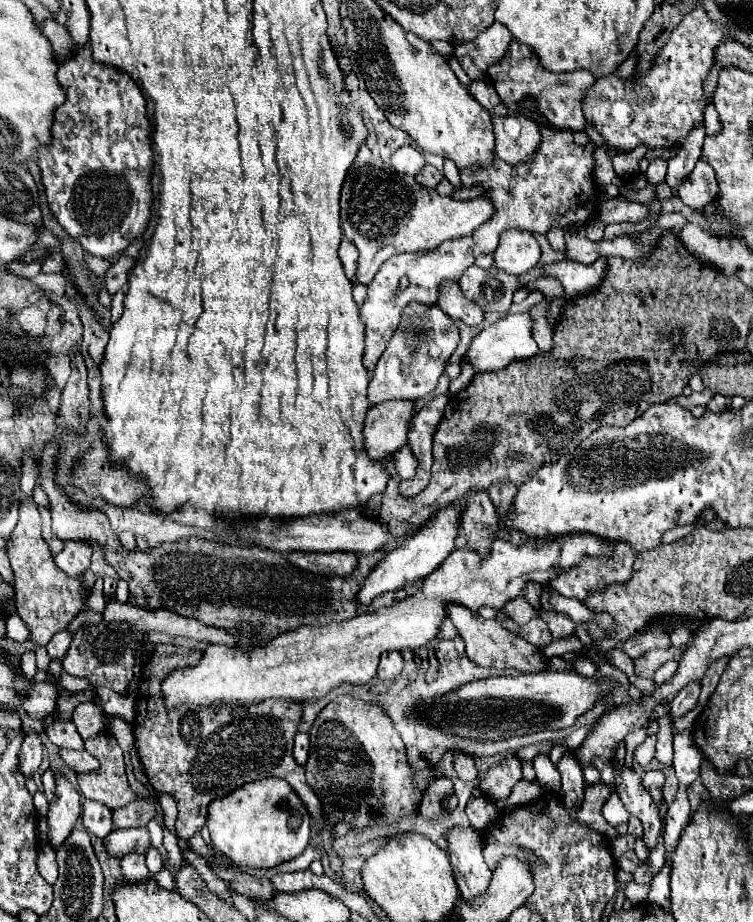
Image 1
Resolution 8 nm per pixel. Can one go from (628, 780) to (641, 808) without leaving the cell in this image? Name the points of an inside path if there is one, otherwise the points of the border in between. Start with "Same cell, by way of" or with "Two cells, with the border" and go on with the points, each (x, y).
Same cell, by way of (633, 794)

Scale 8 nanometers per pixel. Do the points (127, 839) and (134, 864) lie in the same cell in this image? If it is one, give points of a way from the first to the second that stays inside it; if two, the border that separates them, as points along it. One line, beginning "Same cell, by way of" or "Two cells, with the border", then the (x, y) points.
Two cells, with the border (120, 860), (124, 856), (128, 856), (128, 854), (132, 852), (144, 854)

